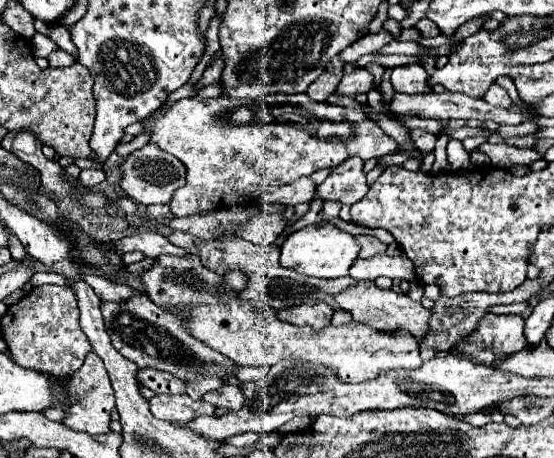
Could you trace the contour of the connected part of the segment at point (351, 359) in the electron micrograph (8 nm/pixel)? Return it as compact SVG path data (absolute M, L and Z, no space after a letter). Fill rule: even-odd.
M195 254L179 258L161 256L151 268L141 270L139 274L147 296L161 310L179 316L191 336L239 366L273 366L281 360L311 362L335 368L337 380L355 384L373 380L387 370L419 368L423 364L419 344L409 332L377 332L357 322L351 322L349 326L327 326L319 332L287 324L277 318L277 312L271 306L239 298L239 292L231 290L217 272L203 268ZM181 308L185 308L185 312Z

